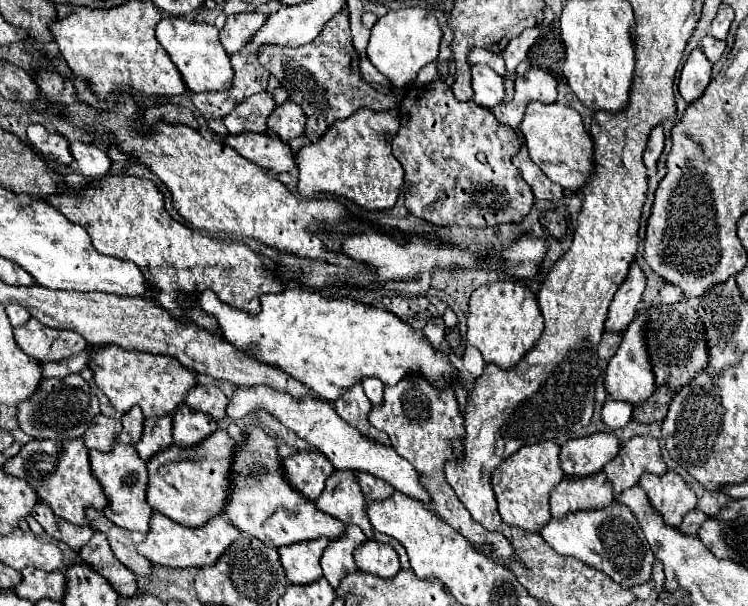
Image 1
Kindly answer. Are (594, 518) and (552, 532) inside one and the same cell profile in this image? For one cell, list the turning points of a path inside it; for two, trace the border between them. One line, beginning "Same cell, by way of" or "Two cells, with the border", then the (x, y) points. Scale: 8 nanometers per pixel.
Same cell, by way of (578, 536), (553, 531)

